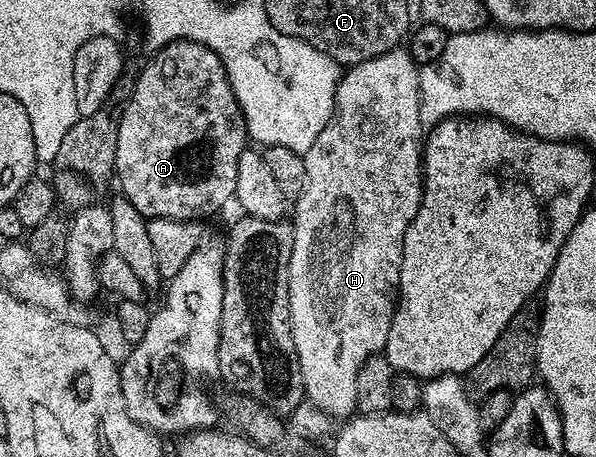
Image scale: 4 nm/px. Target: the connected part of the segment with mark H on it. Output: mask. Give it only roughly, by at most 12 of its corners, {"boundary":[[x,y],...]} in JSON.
{"boundary":[[408,48],[348,66],[303,154],[289,310],[308,404],[357,409],[423,192]]}

